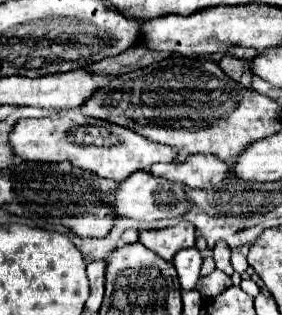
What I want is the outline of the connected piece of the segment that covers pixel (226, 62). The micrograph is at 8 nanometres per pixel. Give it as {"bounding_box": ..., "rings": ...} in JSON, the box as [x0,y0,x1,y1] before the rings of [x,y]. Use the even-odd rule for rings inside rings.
{"bounding_box":[219,56,251,88],"rings":[[[223,56],[221,62],[219,62],[219,66],[221,66],[221,70],[223,70],[229,78],[241,82],[241,84],[247,86],[247,88],[251,86],[251,76],[249,76],[249,72],[245,72],[245,62],[243,62],[243,60],[233,58],[233,56]]]}

